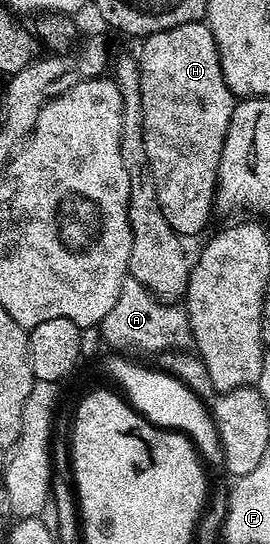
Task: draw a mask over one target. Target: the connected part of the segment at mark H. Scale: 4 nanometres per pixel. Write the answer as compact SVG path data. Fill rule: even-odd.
M192 22L176 25L176 29L164 29L160 33L152 33L145 36L141 40L142 52L137 52L138 68L140 69L140 101L142 102L142 136L144 137L144 145L146 146L146 166L150 173L150 178L154 180L154 188L156 189L156 197L160 201L160 209L164 213L164 217L168 221L168 225L172 225L172 229L180 237L186 235L198 235L206 227L206 222L210 219L210 214L215 214L214 205L214 188L218 185L218 170L220 169L220 153L224 149L224 137L230 128L232 121L232 113L234 112L234 104L236 96L228 89L228 85L224 81L224 73L220 65L220 57L218 56L218 46L212 37L209 26L205 22Z

